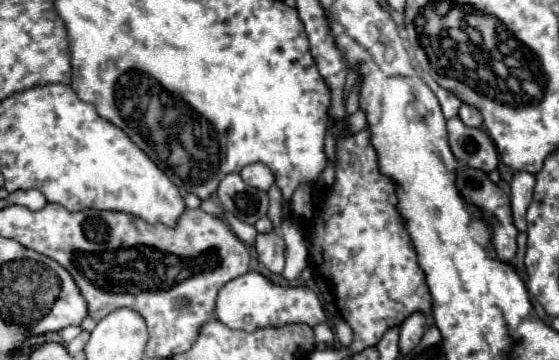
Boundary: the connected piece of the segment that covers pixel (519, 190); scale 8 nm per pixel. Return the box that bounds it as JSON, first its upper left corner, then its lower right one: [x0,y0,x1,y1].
[510,172,534,232]

